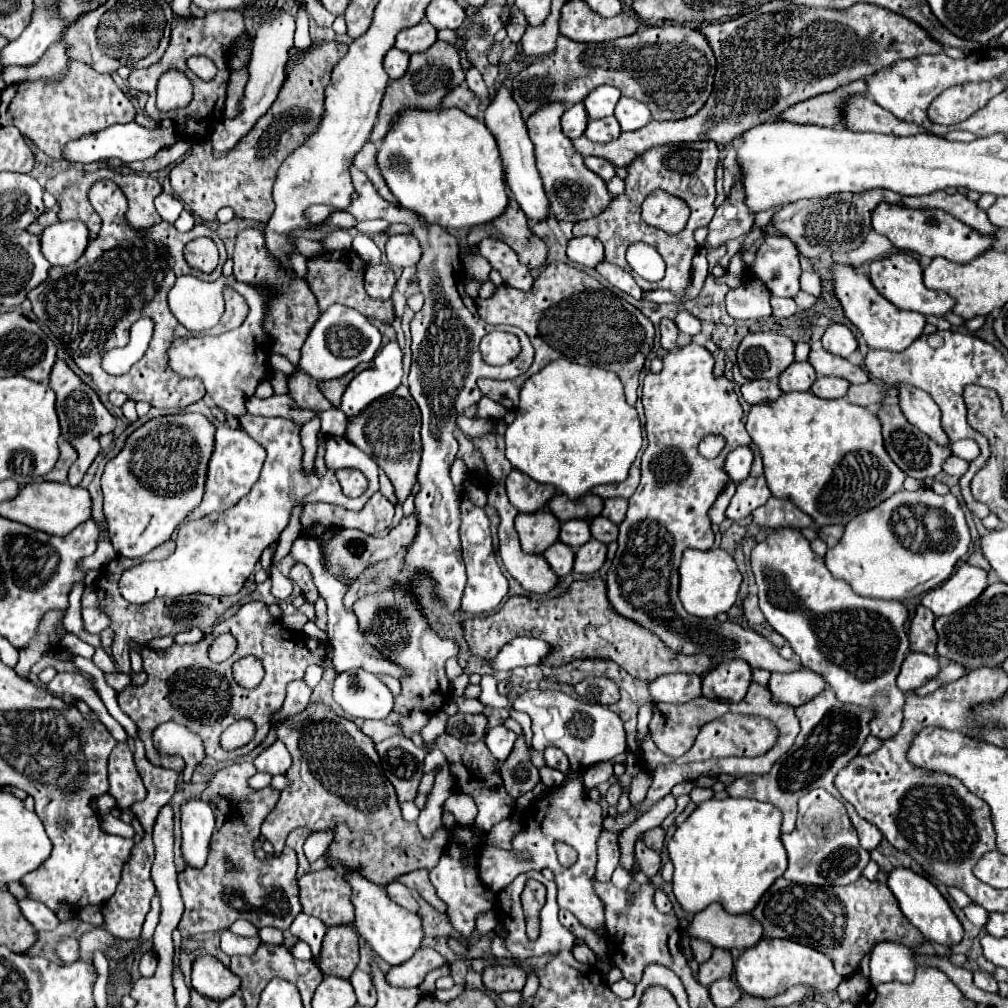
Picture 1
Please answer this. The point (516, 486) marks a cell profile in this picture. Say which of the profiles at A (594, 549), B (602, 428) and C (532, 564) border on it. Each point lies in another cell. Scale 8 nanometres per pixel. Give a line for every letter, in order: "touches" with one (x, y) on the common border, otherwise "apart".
A: apart
B: touches (535, 480)
C: touches (509, 500)

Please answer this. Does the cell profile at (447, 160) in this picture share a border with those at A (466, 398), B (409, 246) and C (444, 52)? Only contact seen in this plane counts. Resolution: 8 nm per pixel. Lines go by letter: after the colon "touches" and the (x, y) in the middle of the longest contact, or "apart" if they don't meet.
A: touches (439, 225)
B: apart
C: touches (404, 109)

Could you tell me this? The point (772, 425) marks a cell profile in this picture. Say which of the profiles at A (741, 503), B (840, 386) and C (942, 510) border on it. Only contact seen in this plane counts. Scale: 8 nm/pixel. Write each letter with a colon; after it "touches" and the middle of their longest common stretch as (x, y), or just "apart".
A: touches (769, 488)
B: touches (824, 398)
C: touches (873, 506)

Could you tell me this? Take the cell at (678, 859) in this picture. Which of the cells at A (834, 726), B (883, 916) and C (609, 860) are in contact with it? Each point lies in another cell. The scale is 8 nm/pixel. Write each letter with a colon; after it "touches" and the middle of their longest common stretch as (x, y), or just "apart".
A: touches (766, 802)
B: touches (765, 892)
C: apart

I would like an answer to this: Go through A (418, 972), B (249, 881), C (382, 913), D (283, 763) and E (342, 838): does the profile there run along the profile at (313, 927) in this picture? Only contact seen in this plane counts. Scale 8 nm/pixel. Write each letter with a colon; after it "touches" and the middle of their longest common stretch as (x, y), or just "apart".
A: apart
B: touches (293, 920)
C: apart
D: apart
E: apart

